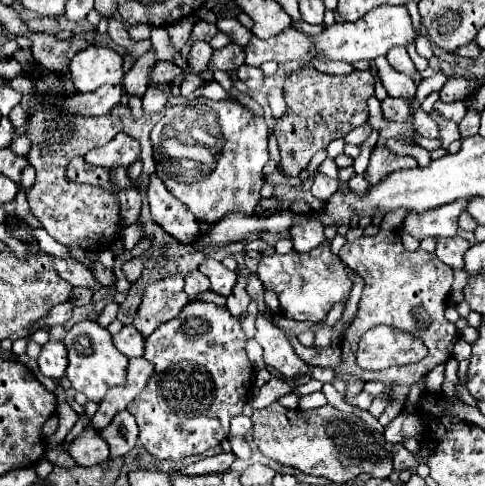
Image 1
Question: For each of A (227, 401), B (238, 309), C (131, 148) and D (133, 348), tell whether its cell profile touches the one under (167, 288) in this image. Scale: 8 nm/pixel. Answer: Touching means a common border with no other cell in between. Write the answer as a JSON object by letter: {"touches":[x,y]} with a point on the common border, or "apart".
{"A":{"touches":[169,320]},"B":"apart","C":"apart","D":{"touches":[138,331]}}

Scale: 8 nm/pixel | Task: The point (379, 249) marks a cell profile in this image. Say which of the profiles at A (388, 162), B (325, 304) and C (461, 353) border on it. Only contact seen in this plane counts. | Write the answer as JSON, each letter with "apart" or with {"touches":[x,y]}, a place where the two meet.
{"A":"apart","B":{"touches":[342,261]},"C":{"touches":[453,347]}}

